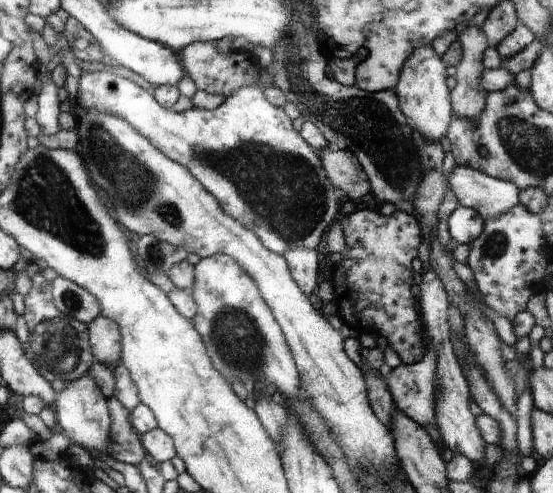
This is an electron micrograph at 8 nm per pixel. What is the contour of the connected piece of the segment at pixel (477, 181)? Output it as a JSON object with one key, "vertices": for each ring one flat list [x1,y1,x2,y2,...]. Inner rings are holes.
{"vertices":[[456,165,449,184,459,205,473,209,483,221,497,219,520,203,520,190,513,183,491,178,470,166]]}

